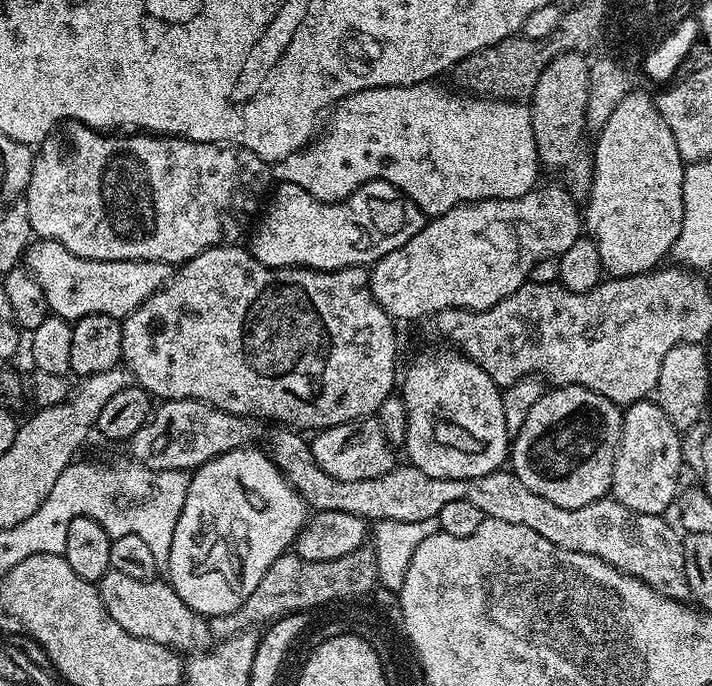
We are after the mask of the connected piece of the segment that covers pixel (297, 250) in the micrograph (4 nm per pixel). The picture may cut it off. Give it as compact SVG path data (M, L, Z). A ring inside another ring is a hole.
M385 180L366 182L354 194L333 204L314 198L302 186L280 184L277 189L259 217L260 225L258 220L251 229L252 241L246 244L252 257L267 268L315 268L318 272L333 272L339 268L371 266L410 242L426 223L420 207Z

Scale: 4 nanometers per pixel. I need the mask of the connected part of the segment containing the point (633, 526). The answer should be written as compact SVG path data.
M279 427L268 440L266 451L272 460L280 467L280 472L286 480L292 484L293 490L306 501L309 509L325 512L326 510L342 510L342 514L354 514L365 522L379 522L393 520L394 522L426 522L435 520L440 515L442 506L449 502L471 502L482 510L482 514L489 520L501 520L502 522L514 522L514 526L530 526L546 542L554 542L562 550L574 550L582 554L590 554L594 558L602 558L610 566L614 566L625 576L633 576L642 582L649 584L658 594L668 596L672 600L681 602L691 597L692 591L686 582L686 558L684 557L684 542L681 533L675 527L667 524L664 516L651 516L650 514L638 514L626 506L622 506L617 500L605 498L598 502L590 502L590 506L578 506L578 510L566 510L566 506L554 506L550 498L542 498L542 494L534 494L517 478L511 470L491 472L482 478L470 478L469 480L443 480L442 478L430 478L430 474L422 474L422 470L411 466L394 466L386 474L378 478L362 478L358 482L342 482L342 478L334 478L326 474L318 462L314 462L309 441L303 440L301 433L289 430L287 427Z

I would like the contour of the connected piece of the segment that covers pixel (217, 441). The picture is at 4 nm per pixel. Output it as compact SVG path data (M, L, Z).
M166 400L153 411L152 417L126 441L126 448L133 461L144 464L154 470L178 470L188 472L201 468L206 462L218 458L235 448L251 445L252 440L259 434L261 425L251 416L239 416L223 412L220 408L210 406L201 400Z

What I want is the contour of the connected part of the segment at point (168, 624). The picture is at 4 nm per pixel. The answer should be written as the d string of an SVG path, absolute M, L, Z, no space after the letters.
M108 571L98 582L102 606L134 638L146 638L150 642L158 642L167 648L175 648L181 654L203 652L214 644L214 637L208 620L199 616L163 579L143 580L130 578L127 574Z

